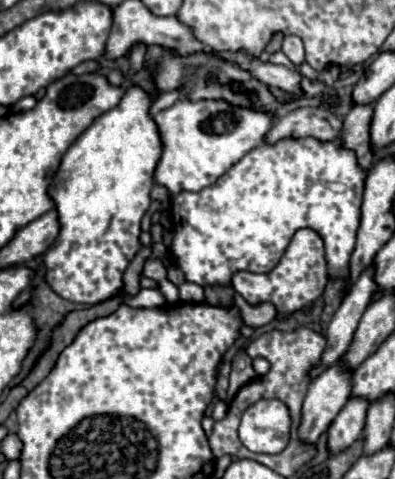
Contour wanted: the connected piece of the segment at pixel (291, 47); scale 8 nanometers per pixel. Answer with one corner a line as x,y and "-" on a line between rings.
286,36
284,44
282,44
282,52
294,62
294,66
300,66
306,56
304,56
304,44
298,36

